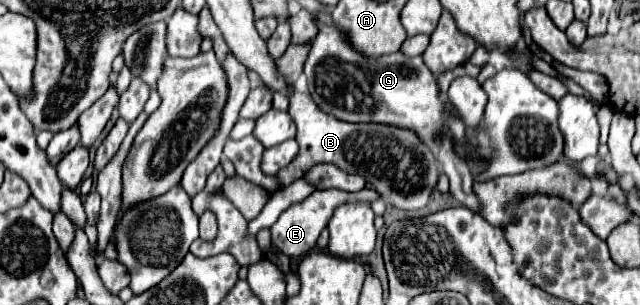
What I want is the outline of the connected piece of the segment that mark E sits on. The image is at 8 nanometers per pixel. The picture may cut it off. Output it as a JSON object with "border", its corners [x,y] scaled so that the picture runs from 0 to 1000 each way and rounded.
{"border":[[[531,620],[491,626],[475,659],[453,672],[434,711],[434,725],[422,751],[425,803],[434,810],[447,843],[475,843],[475,836],[481,836],[484,823],[494,816],[497,770],[509,744],[509,731],[516,725],[525,679],[531,679],[531,672],[538,672],[544,659],[581,659],[581,652],[588,652],[588,633],[581,633],[581,620],[566,620],[566,626],[556,626],[556,633],[541,633],[541,626],[531,626]]]}

